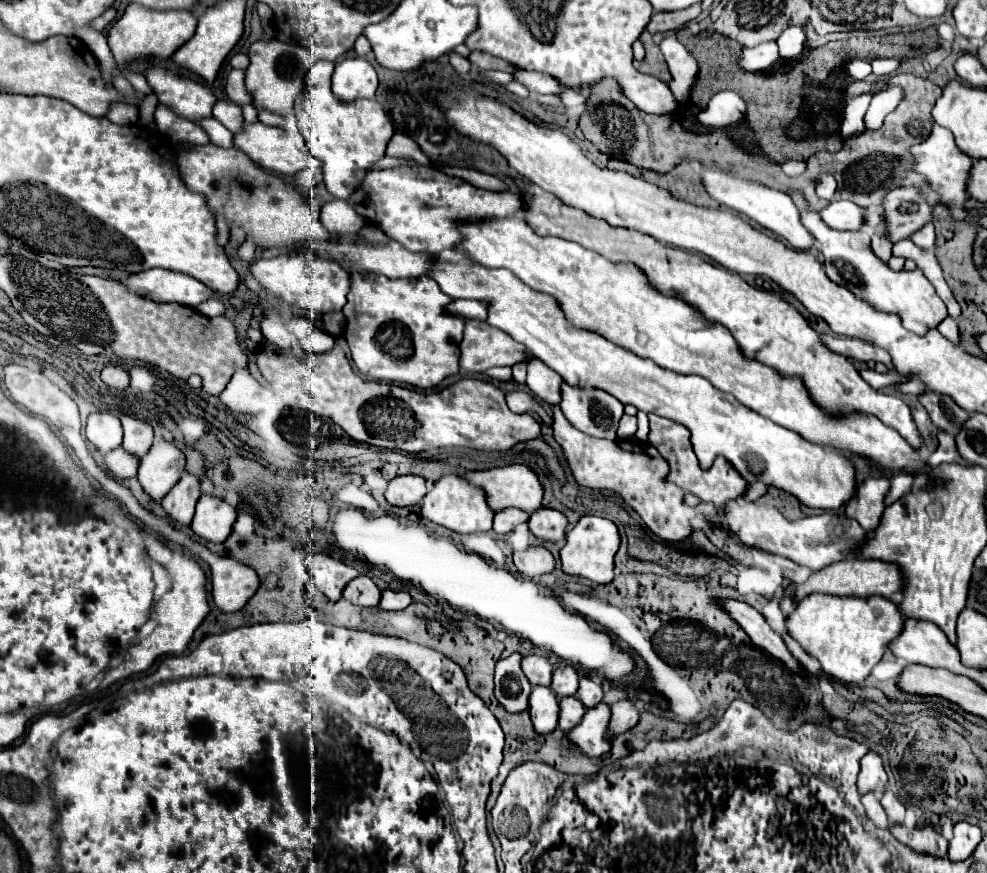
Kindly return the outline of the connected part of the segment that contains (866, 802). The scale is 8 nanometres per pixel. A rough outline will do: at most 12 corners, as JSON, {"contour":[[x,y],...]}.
{"contour":[[875,794],[861,798],[865,814],[877,828],[889,828]]}

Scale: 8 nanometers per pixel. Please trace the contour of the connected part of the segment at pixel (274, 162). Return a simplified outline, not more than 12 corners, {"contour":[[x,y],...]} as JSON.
{"contour":[[245,122],[233,146],[283,176],[305,170],[309,152],[285,130]]}

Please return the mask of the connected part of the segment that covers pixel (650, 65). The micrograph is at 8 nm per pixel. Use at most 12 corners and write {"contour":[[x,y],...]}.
{"contour":[[643,32],[647,56],[635,62],[639,72],[669,82],[665,58],[649,32]]}

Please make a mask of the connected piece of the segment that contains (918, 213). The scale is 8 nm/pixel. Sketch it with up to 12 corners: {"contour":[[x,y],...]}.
{"contour":[[915,188],[887,192],[887,238],[917,232],[933,208]]}

